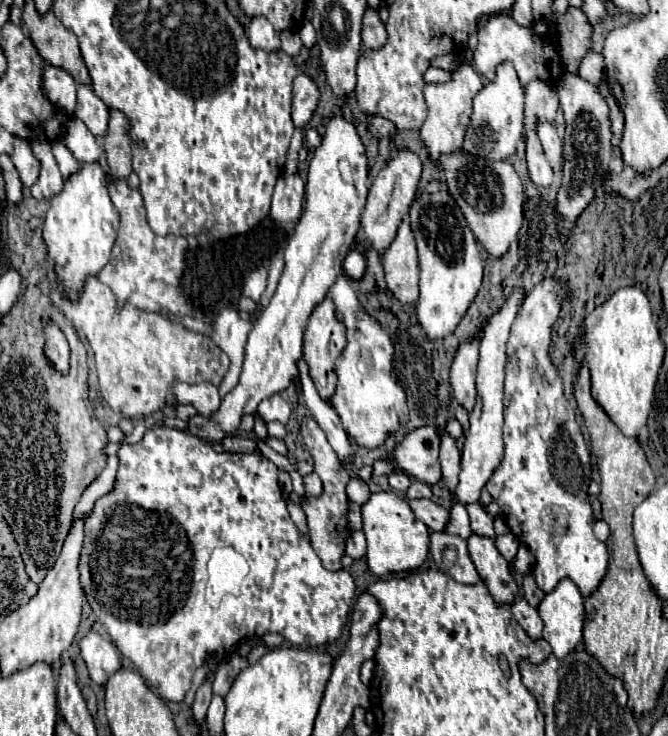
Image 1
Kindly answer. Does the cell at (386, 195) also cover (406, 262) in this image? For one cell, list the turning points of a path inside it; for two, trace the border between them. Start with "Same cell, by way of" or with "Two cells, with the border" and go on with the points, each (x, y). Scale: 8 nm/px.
Two cells, with the border (382, 255), (395, 239), (399, 224), (407, 218)

